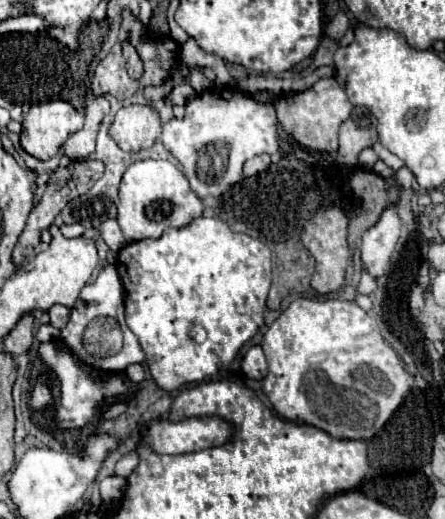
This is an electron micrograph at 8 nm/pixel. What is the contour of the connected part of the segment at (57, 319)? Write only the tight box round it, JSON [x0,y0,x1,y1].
[48,305,70,329]

